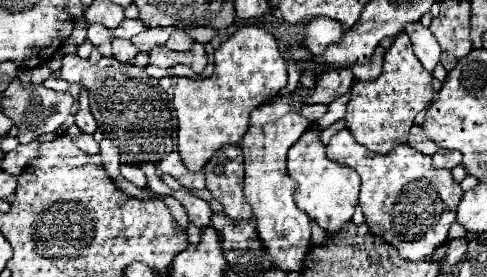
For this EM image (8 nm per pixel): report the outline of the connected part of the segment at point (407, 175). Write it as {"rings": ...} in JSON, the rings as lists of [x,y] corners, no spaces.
{"rings":[[[345,128],[345,130],[339,130],[327,144],[327,158],[357,170],[357,174],[361,176],[361,200],[359,202],[363,208],[365,222],[369,224],[373,234],[379,234],[389,244],[397,246],[399,254],[405,260],[423,260],[425,256],[433,254],[433,250],[447,240],[447,232],[449,232],[451,224],[455,222],[455,212],[457,212],[459,200],[463,196],[463,190],[457,182],[453,182],[449,170],[433,168],[431,156],[417,152],[409,144],[399,144],[389,154],[375,154],[371,150],[365,150],[361,144],[357,144],[355,138],[351,136],[351,132]]]}

